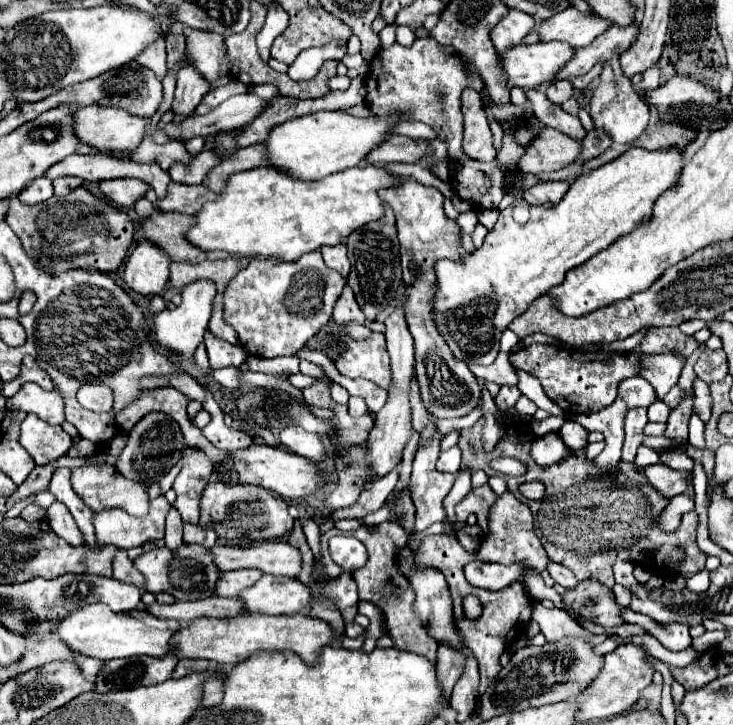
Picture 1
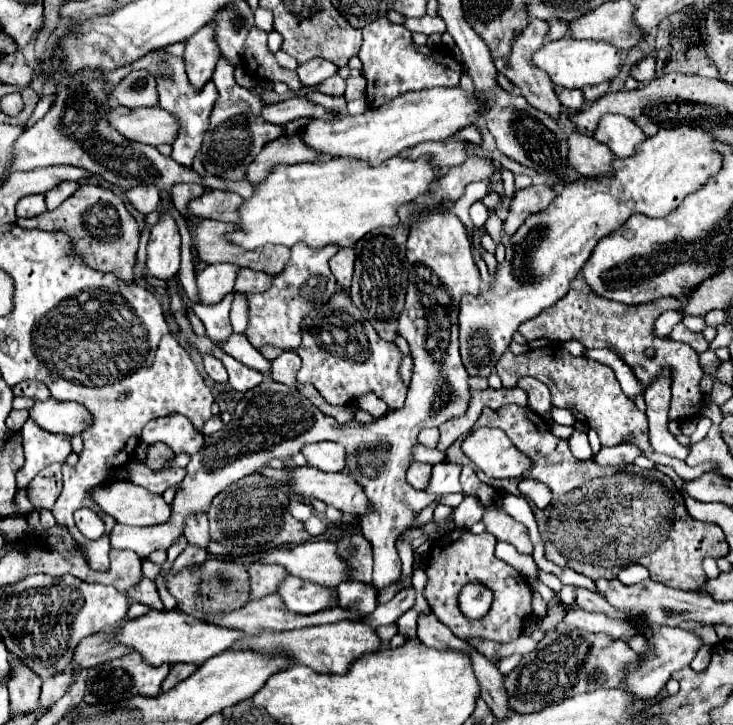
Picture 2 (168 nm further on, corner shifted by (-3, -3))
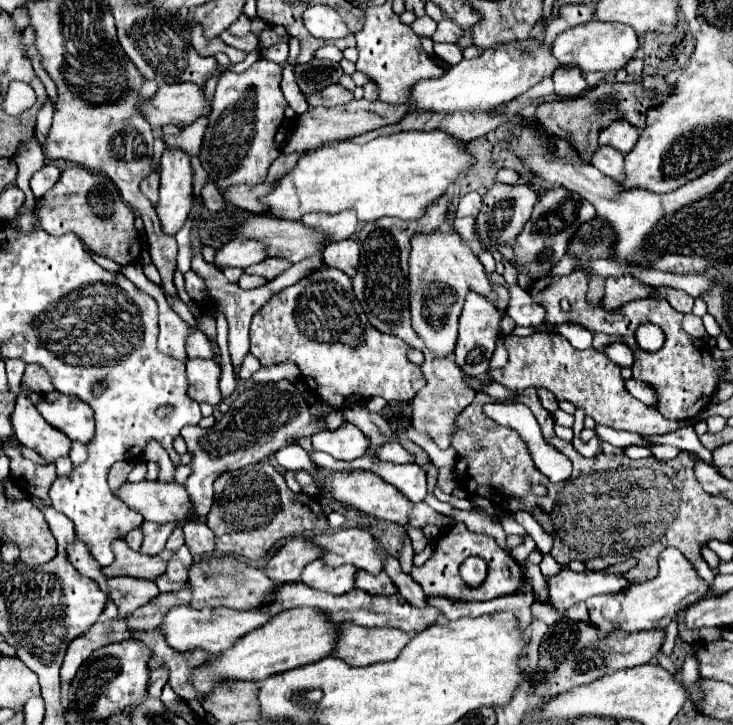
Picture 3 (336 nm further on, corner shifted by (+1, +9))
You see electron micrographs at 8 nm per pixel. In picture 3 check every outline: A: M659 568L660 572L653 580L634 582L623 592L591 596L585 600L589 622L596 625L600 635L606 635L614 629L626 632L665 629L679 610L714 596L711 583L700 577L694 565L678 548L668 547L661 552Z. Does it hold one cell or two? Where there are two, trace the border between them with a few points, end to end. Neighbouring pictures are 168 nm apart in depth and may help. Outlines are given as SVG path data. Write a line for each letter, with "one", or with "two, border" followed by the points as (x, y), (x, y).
A: one

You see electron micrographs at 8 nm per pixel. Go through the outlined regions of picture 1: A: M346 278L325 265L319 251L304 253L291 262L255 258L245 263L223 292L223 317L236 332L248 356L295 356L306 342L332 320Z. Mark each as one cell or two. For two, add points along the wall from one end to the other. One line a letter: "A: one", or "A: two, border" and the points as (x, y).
A: one

